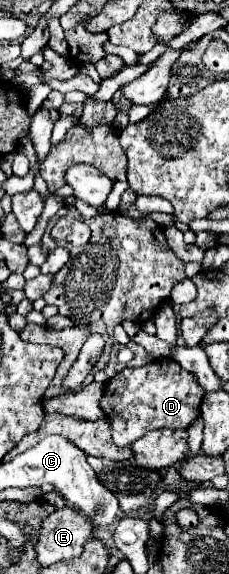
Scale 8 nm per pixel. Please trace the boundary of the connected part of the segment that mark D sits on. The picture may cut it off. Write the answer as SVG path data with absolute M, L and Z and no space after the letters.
M158 359L144 367L116 373L106 383L100 407L110 421L114 443L118 447L128 447L152 429L186 429L200 415L202 395L204 389L194 381L194 375L186 373L172 359Z

